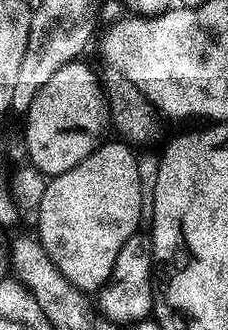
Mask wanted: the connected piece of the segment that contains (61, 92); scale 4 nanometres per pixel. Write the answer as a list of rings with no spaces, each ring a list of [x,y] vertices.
[[[79,62],[58,68],[52,79],[35,93],[30,110],[24,115],[24,136],[32,166],[46,177],[72,169],[100,145],[102,122],[108,119],[108,107],[99,82]]]

